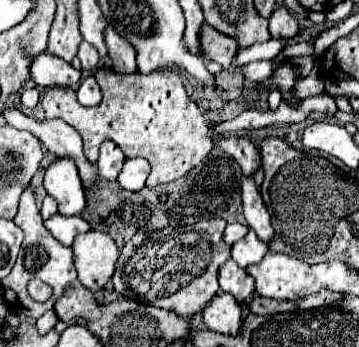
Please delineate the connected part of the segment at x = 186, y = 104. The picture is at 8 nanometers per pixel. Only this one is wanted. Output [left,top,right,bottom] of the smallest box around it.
[41,67,213,187]

